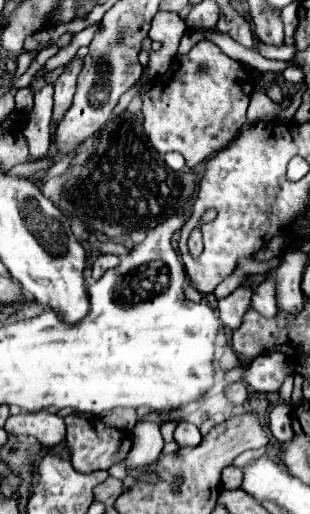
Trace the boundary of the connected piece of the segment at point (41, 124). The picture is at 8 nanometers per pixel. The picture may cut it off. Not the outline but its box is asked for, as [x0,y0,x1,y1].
[23,85,53,161]

